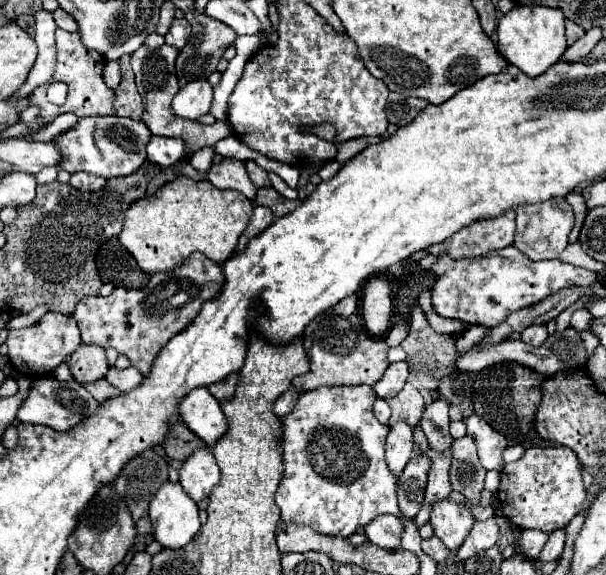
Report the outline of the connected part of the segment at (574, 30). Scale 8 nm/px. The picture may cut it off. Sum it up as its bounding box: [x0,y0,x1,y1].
[565,21,585,45]

